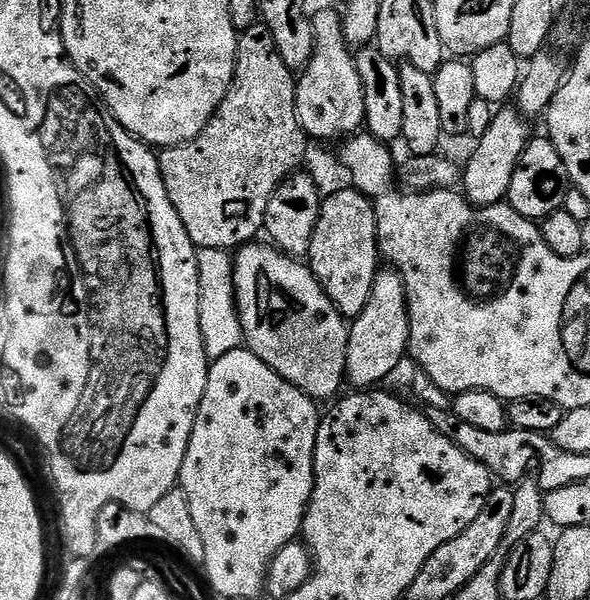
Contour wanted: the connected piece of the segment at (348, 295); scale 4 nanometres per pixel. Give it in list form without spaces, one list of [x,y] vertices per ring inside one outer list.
[[[353,188],[338,190],[335,194],[326,194],[320,208],[320,220],[314,229],[308,265],[318,282],[324,288],[324,292],[332,300],[332,304],[341,312],[347,320],[357,318],[370,299],[372,284],[376,280],[380,269],[380,255],[378,252],[378,217],[374,214],[374,204],[366,195]]]

